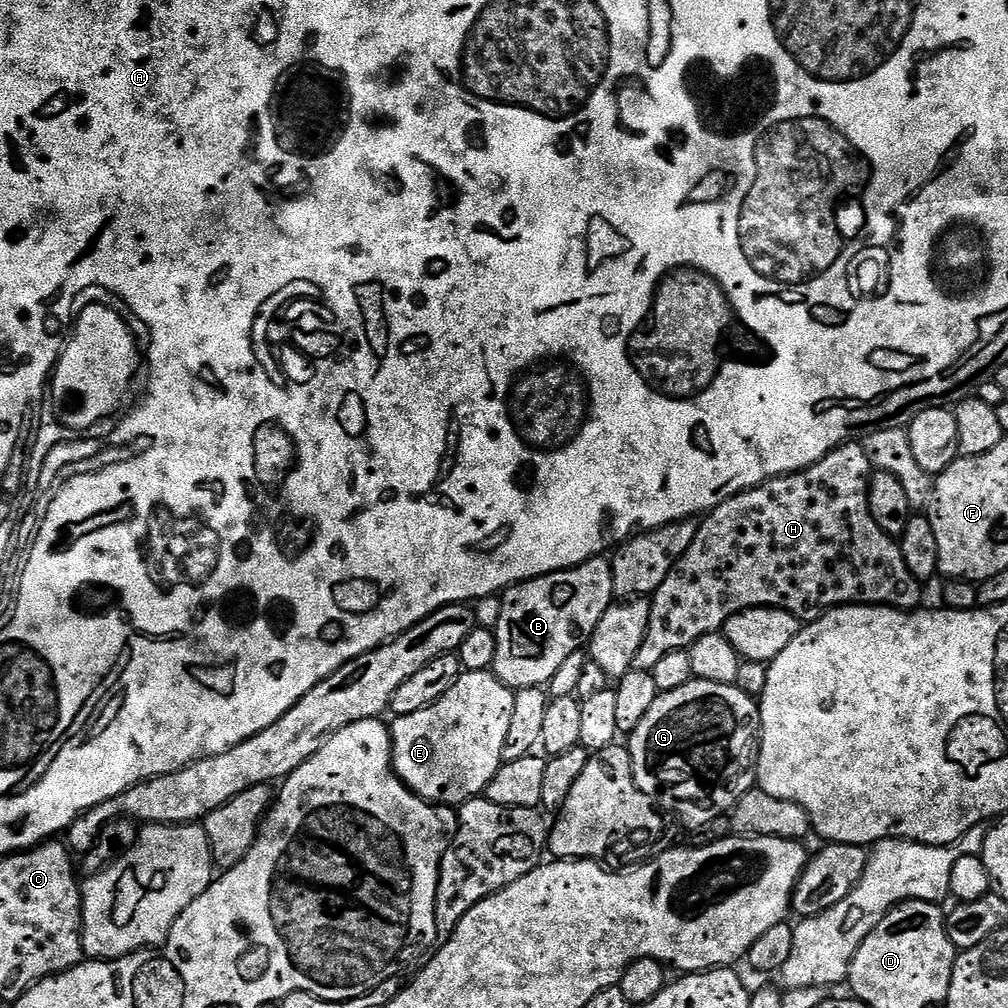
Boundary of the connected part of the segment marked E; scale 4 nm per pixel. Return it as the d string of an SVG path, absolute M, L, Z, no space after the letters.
M461 671L460 677L430 706L414 714L395 717L391 721L392 768L405 786L431 804L459 806L467 800L483 797L488 784L498 774L502 763L502 745L510 731L510 717L514 715L515 691L496 676L496 673Z

